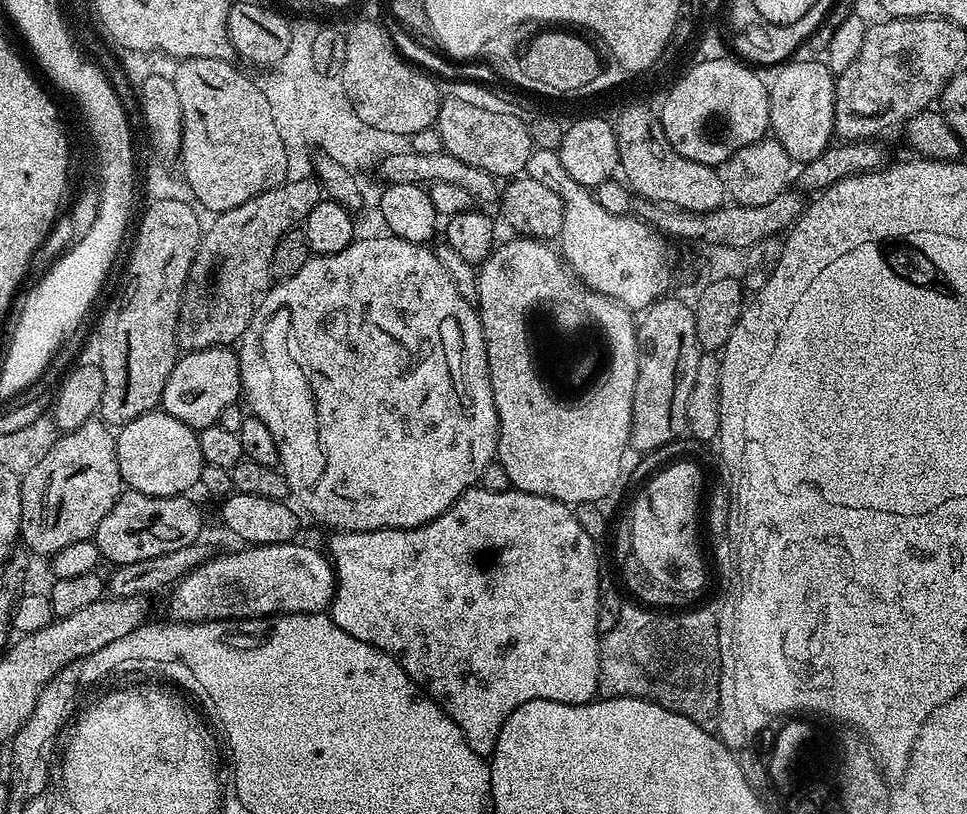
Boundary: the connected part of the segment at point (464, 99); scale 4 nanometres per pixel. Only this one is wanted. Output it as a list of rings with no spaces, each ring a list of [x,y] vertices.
[[[456,82],[451,86],[453,88],[449,92],[445,91],[441,95],[440,109],[434,125],[441,136],[443,151],[497,178],[515,178],[521,175],[528,167],[528,159],[534,147],[533,133],[528,133],[523,118],[502,97],[495,96],[491,87],[467,82]]]

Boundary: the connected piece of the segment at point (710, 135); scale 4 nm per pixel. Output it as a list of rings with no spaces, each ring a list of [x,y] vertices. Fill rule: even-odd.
[[[736,60],[693,63],[689,72],[672,89],[667,89],[659,117],[670,146],[678,154],[694,162],[722,166],[742,146],[750,146],[769,135],[768,84],[760,81],[747,63]]]

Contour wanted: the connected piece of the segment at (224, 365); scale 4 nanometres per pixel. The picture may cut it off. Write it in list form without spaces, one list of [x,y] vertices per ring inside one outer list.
[[[216,347],[185,351],[170,370],[162,401],[163,411],[169,412],[178,422],[194,429],[209,428],[219,421],[226,406],[241,399],[240,358],[231,347]]]

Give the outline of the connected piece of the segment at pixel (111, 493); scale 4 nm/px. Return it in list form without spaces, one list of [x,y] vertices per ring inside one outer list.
[[[60,446],[51,448],[48,460],[28,476],[28,484],[24,484],[24,516],[20,520],[19,539],[24,540],[23,547],[29,552],[45,558],[52,558],[66,547],[83,540],[92,540],[98,530],[98,522],[110,514],[110,506],[119,498],[122,491],[122,481],[118,470],[116,454],[92,454],[94,446],[76,446],[84,448],[80,452],[90,454],[58,454]]]

